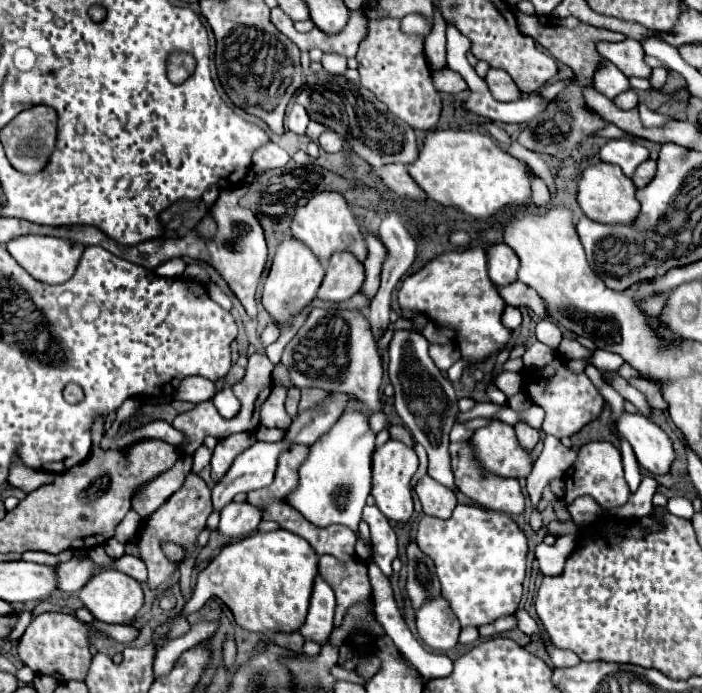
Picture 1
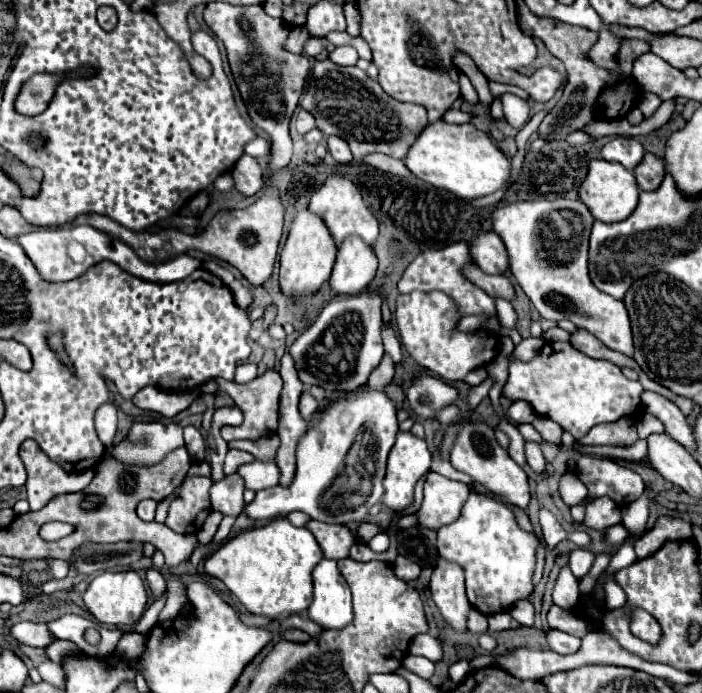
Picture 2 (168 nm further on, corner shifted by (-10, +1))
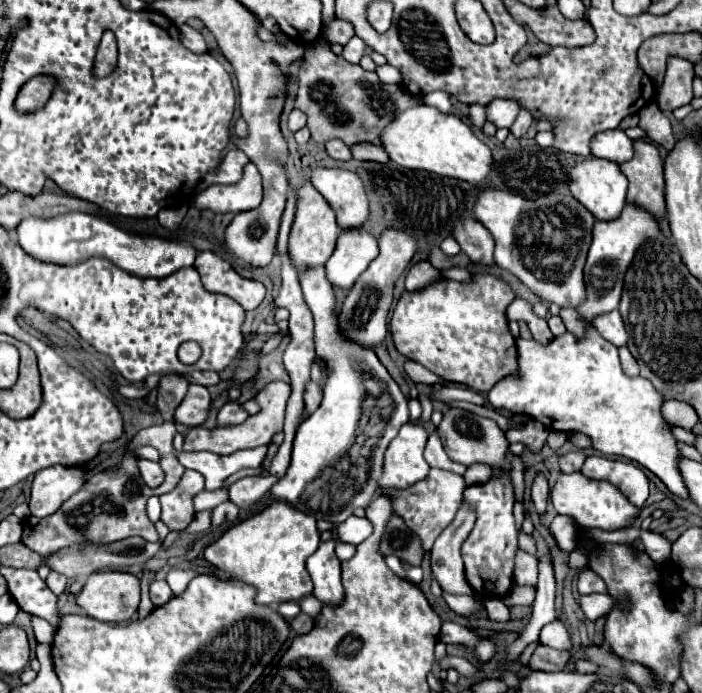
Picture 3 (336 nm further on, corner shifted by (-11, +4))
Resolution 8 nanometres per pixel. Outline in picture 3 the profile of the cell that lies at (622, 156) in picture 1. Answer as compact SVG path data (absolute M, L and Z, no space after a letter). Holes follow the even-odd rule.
M622 129L596 133L596 137L590 143L590 151L594 157L608 159L614 163L630 161L630 157L634 155L632 141L626 137L626 133Z

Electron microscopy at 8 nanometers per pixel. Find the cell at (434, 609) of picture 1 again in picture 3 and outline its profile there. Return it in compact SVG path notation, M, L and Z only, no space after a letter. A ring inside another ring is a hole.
M462 501L454 521L440 533L440 537L434 541L434 547L430 551L432 573L436 575L440 587L454 595L472 593L472 587L468 585L468 581L464 577L460 547L464 543L464 537L468 537L468 533L472 531L474 519L476 519L476 515Z

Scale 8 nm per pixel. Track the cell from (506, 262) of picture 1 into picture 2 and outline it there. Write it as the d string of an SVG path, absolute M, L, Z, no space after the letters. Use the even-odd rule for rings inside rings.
M483 232L471 240L471 256L487 274L507 274L507 248L495 232Z

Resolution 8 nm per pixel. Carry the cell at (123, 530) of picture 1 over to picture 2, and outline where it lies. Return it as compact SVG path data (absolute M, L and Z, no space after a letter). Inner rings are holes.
M145 500L137 506L137 514L139 514L141 520L153 520L155 518L155 508L157 508L157 502Z

